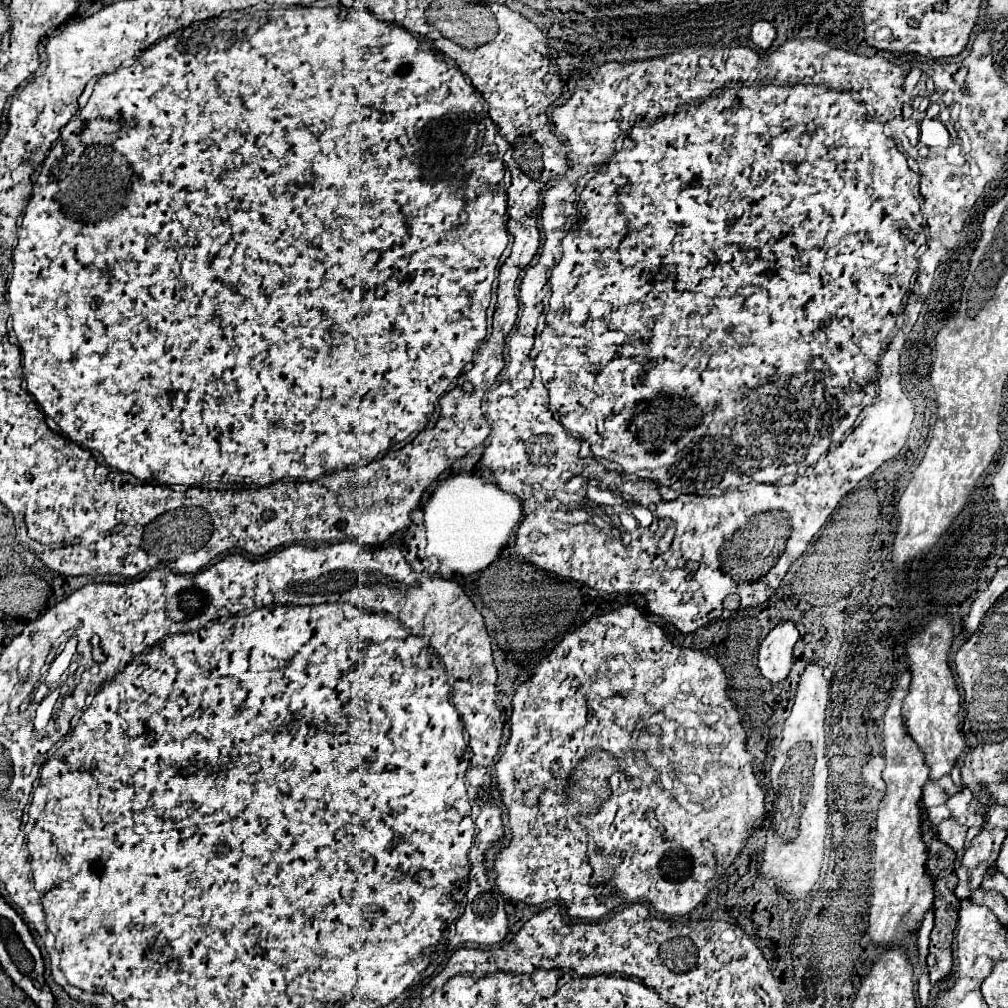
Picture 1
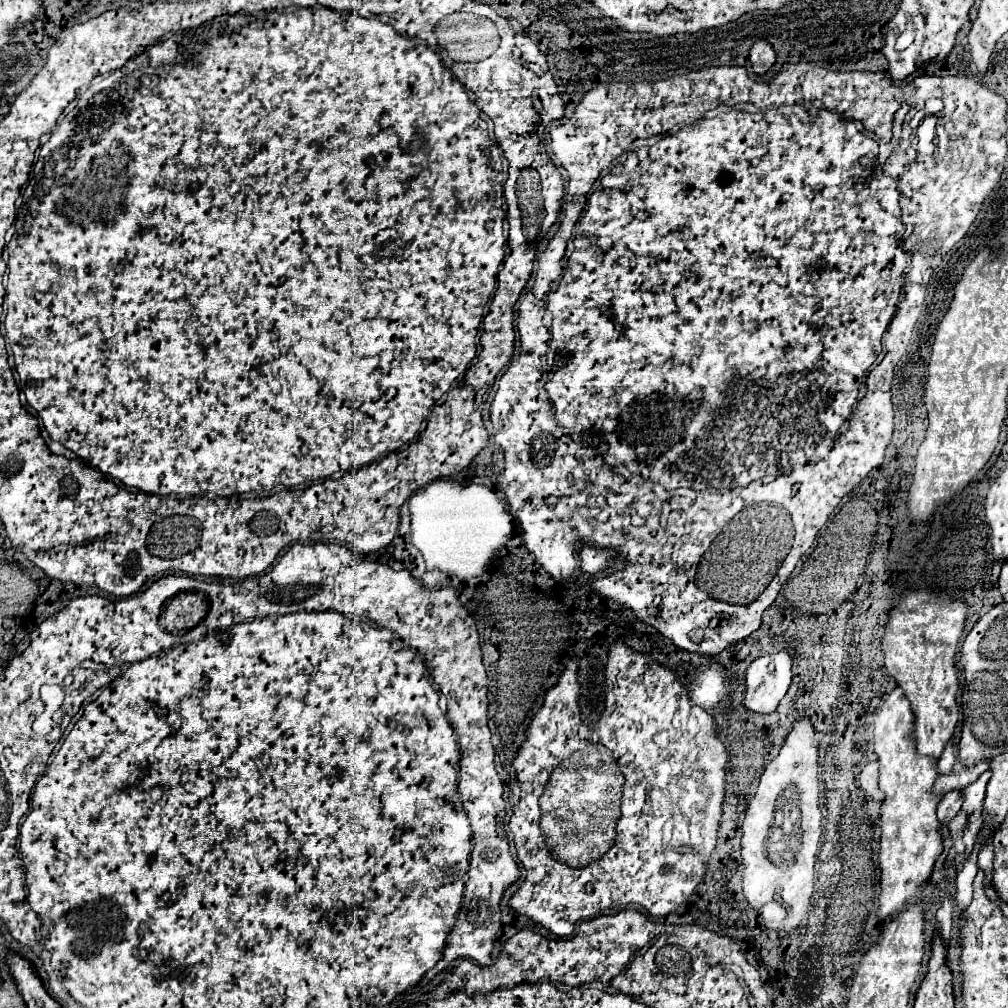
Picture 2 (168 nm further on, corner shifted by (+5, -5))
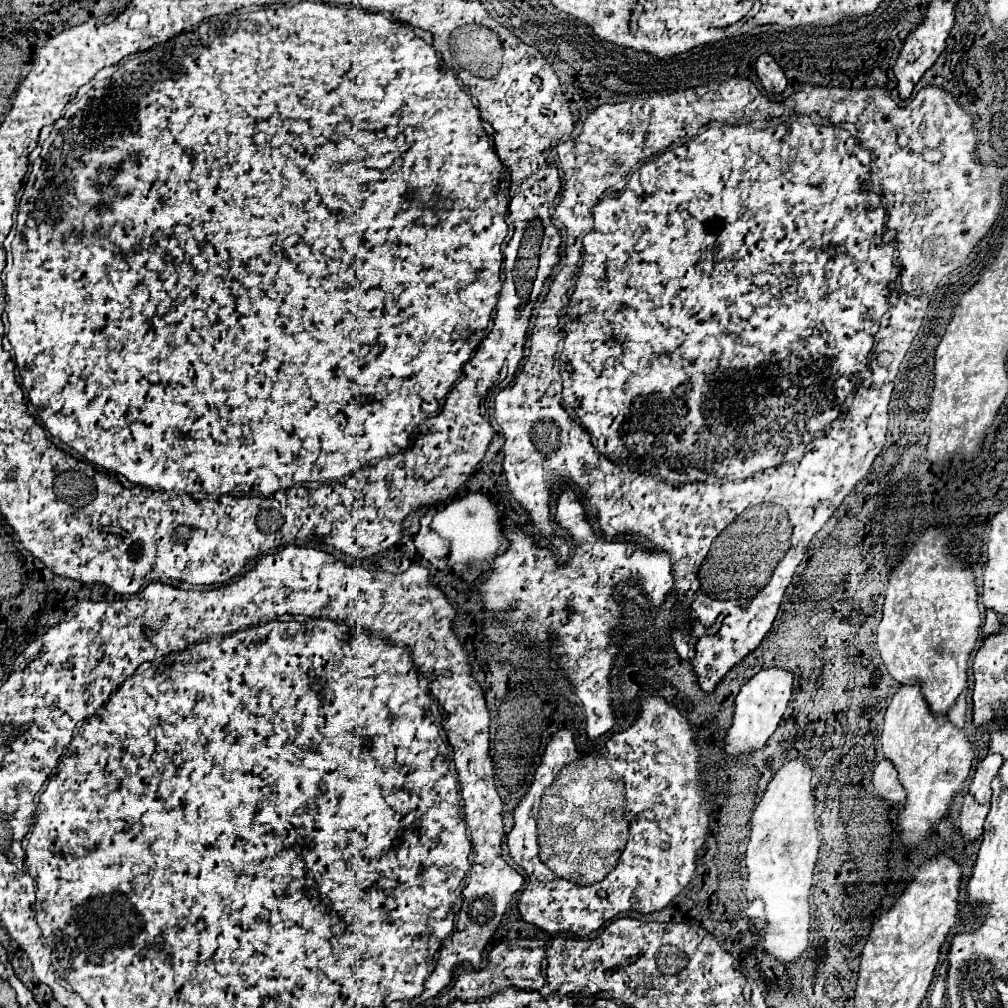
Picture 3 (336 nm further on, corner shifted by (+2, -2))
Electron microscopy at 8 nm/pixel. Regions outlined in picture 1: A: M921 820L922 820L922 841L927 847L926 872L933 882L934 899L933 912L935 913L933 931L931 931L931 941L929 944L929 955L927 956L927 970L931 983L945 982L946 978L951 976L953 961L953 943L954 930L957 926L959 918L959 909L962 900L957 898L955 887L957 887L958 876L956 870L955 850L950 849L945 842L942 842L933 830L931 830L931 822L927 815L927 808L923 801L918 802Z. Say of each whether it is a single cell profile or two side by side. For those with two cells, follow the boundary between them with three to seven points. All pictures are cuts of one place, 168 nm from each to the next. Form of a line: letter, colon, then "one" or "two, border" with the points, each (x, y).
A: one

